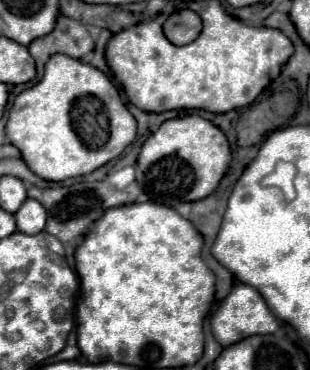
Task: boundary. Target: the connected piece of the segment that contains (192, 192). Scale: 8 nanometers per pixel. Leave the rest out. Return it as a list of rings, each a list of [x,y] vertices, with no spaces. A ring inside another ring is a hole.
[[[198,115],[168,119],[152,133],[136,163],[136,181],[154,203],[176,207],[180,201],[198,201],[216,191],[230,163],[230,145],[226,135],[210,121]]]

